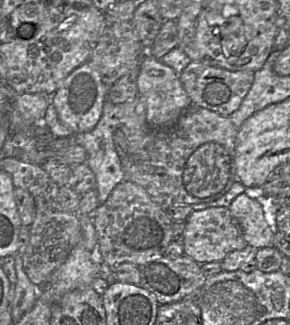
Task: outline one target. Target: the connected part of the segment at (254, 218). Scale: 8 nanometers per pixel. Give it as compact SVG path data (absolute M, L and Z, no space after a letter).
M242 193L232 201L229 210L240 226L248 246L254 250L273 246L274 233L267 224L262 204L257 199Z

